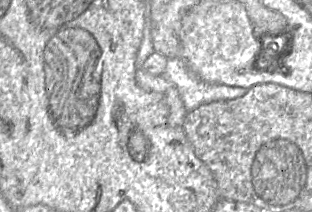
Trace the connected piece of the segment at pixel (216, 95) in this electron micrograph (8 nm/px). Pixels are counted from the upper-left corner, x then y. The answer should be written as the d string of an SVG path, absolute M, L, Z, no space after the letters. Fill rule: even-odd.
M180 58L168 59L161 76L177 87L187 112L203 104L239 98L248 91L242 87L206 82L194 74Z

